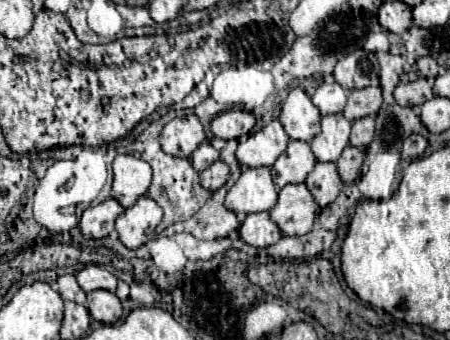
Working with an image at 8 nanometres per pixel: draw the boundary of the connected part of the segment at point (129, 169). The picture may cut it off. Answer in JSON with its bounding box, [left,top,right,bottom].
[111,154,151,208]

